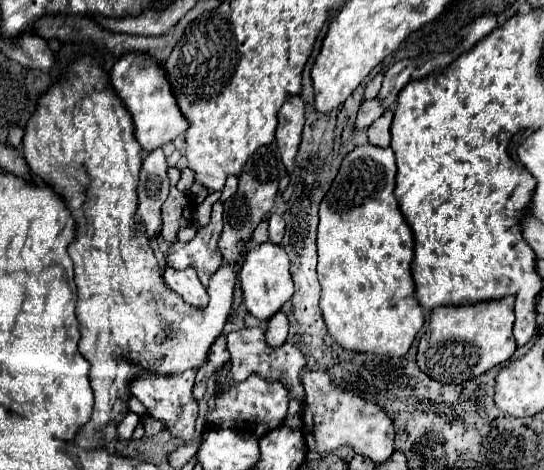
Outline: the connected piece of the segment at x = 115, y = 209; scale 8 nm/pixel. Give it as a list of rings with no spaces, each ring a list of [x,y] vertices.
[[[82,57],[74,67],[68,79],[52,87],[40,99],[40,107],[28,123],[22,153],[32,171],[32,175],[44,177],[46,183],[64,199],[66,209],[72,211],[76,221],[74,241],[68,245],[68,255],[74,263],[74,283],[78,287],[78,321],[80,321],[80,353],[92,363],[90,381],[94,387],[94,411],[90,421],[80,427],[74,443],[80,447],[94,447],[110,443],[116,437],[116,423],[128,413],[126,405],[116,405],[128,393],[128,389],[118,389],[116,371],[108,367],[108,361],[132,359],[138,365],[138,371],[156,371],[156,373],[182,373],[190,367],[200,367],[206,361],[210,345],[222,333],[224,323],[232,311],[234,287],[238,283],[238,271],[242,259],[234,263],[224,263],[210,279],[208,295],[210,303],[204,309],[190,307],[174,291],[170,291],[160,275],[158,261],[150,243],[144,235],[136,233],[134,213],[138,205],[136,187],[138,173],[142,165],[142,149],[134,139],[132,121],[122,101],[116,97],[108,73],[100,65]]]

